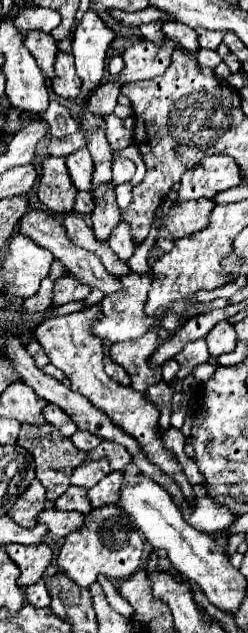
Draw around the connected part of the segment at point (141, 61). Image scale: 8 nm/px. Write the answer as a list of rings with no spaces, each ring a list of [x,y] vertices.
[[[148,40],[134,44],[130,48],[130,54],[126,54],[126,60],[124,60],[126,66],[112,80],[126,84],[126,82],[136,82],[136,80],[160,76],[170,64],[170,56],[172,56],[174,46],[178,46],[178,44],[172,40],[168,40],[162,48],[156,48],[156,44],[152,44]]]

